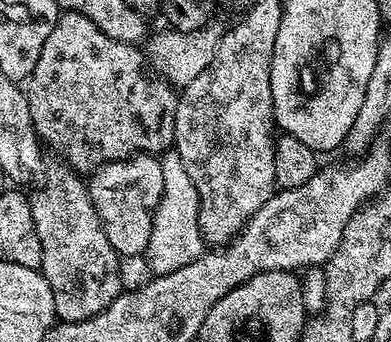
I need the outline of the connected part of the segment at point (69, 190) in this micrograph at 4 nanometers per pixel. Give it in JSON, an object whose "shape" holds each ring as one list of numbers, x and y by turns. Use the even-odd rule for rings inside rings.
{"shape":[[56,161,56,164,49,169,44,175,44,184,37,189,36,192,31,192,30,202,32,204,32,216,34,217,34,229,38,233,38,241,42,241,42,265,40,271,44,276,44,280,50,285,52,296,54,297,54,309,57,316,60,317,87,317,89,315,96,315,100,311,105,311,111,303,113,303,122,290,120,284,120,263,122,263,121,256,116,254,116,251,110,245,110,241,104,232,104,223,98,217,98,213,94,209,94,201,88,192,88,184,82,178,81,172,73,171,67,163,63,161]]}

